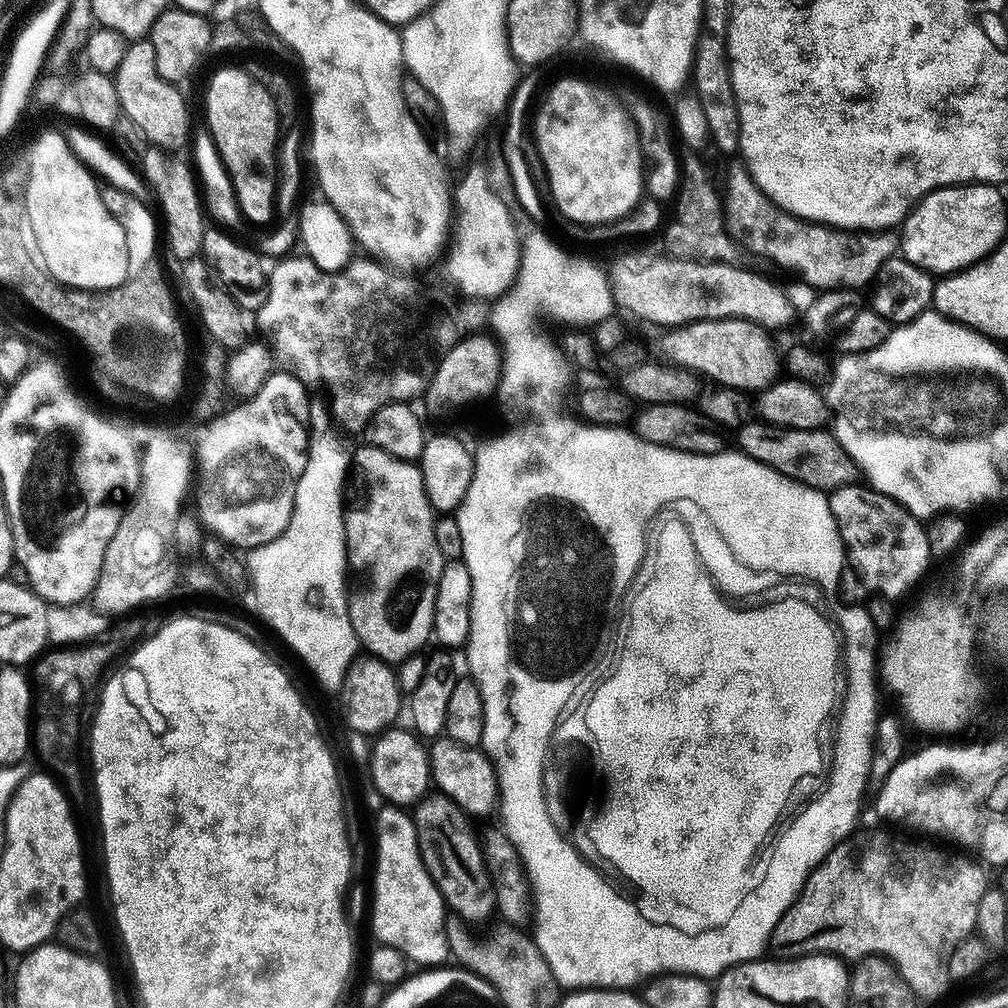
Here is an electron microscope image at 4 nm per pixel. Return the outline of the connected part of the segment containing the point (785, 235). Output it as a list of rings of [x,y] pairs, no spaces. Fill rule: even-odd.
[[[743,162],[728,168],[728,193],[722,196],[723,213],[727,227],[737,241],[745,244],[760,256],[774,260],[782,268],[797,272],[816,290],[851,288],[860,290],[871,285],[878,270],[889,258],[897,255],[898,236],[892,230],[845,230],[830,224],[803,220],[801,216],[780,208],[763,192],[748,173]]]

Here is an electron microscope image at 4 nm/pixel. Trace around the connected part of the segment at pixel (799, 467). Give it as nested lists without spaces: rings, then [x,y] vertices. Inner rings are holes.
[[[744,422],[735,429],[736,444],[739,451],[750,458],[786,474],[786,478],[802,482],[816,488],[819,492],[831,494],[836,488],[845,487],[857,479],[856,463],[842,450],[835,435],[824,428],[798,430],[797,428],[780,428],[777,424]]]

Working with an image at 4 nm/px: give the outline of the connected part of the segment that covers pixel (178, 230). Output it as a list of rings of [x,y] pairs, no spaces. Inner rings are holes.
[[[149,146],[139,157],[139,171],[145,185],[156,195],[160,203],[159,215],[162,217],[162,236],[168,239],[168,248],[180,262],[195,260],[201,255],[200,247],[206,227],[206,211],[202,203],[202,192],[198,187],[194,168],[187,160],[179,160],[175,151],[167,148]],[[164,215],[164,220],[163,216]]]

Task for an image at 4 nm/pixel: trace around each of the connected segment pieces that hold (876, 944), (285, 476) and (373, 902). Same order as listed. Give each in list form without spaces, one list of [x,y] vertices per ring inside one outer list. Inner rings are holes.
[[[872,832],[865,840],[858,837],[853,834],[834,846],[828,857],[808,875],[798,898],[782,914],[778,926],[774,926],[767,947],[771,951],[773,948],[776,951],[773,953],[780,958],[821,955],[859,962],[866,956],[879,956],[895,968],[921,1001],[946,995],[950,985],[950,954],[954,954],[958,942],[973,935],[978,901],[990,887],[990,880],[984,877],[985,869],[967,855],[955,856],[928,844],[895,840],[888,832]]]
[[[273,370],[266,378],[264,385],[252,396],[247,397],[237,408],[229,407],[223,415],[218,416],[215,420],[209,421],[206,426],[201,427],[201,432],[194,437],[194,456],[198,461],[198,476],[204,481],[200,484],[200,508],[198,515],[205,529],[208,529],[213,535],[218,536],[231,546],[233,549],[251,550],[278,538],[282,530],[286,530],[286,522],[290,522],[290,514],[294,510],[294,494],[298,486],[298,478],[302,478],[302,470],[306,470],[308,461],[308,425],[306,423],[305,409],[308,407],[310,399],[309,389],[297,376],[292,375],[287,370]]]
[[[384,806],[384,809],[376,816],[376,854],[374,850],[374,860],[376,856],[376,885],[372,888],[372,894],[370,893],[370,916],[372,912],[372,932],[377,936],[379,943],[386,947],[393,947],[394,950],[398,950],[404,955],[408,962],[413,965],[422,964],[418,966],[440,966],[449,959],[450,953],[448,950],[448,943],[446,942],[446,926],[444,925],[446,919],[446,905],[442,894],[438,890],[438,886],[430,878],[430,874],[426,870],[426,866],[422,862],[422,854],[420,853],[420,847],[418,846],[418,838],[416,837],[416,822],[411,815],[408,816],[403,807],[400,806]]]

